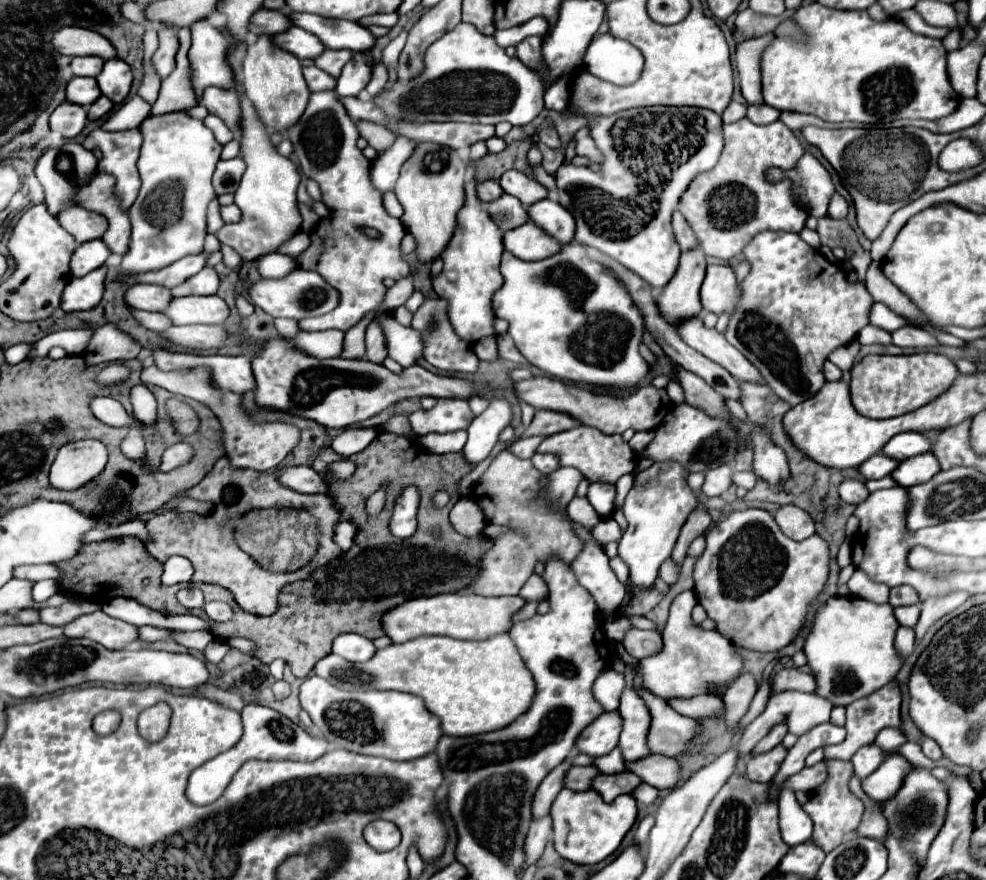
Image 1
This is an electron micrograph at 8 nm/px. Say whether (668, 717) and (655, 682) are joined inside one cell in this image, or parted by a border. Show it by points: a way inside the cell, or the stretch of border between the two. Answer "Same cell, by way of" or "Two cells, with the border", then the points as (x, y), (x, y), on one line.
Two cells, with the border (644, 688), (647, 688), (650, 692), (652, 692), (652, 694), (656, 694), (656, 696), (661, 696), (662, 698), (665, 698), (668, 701)

